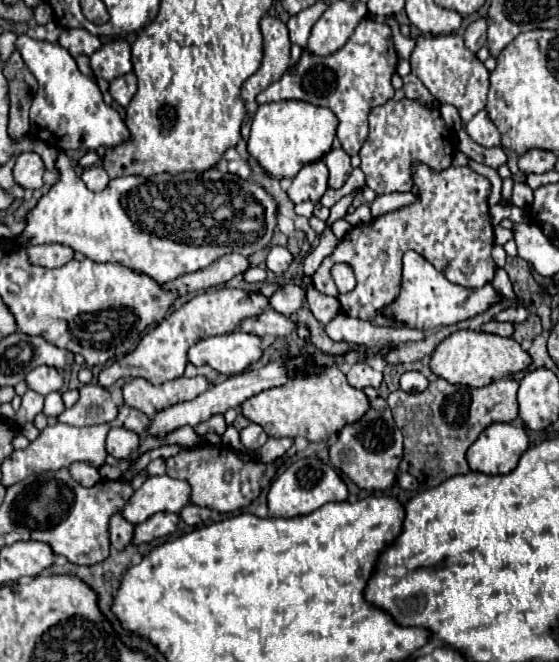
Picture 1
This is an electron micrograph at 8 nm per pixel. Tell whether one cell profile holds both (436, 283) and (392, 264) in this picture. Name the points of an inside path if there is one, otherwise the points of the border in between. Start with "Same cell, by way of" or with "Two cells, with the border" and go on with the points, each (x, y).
Two cells, with the border (387, 305), (391, 304), (400, 293), (403, 280), (403, 257), (410, 250), (421, 254), (434, 268), (443, 272), (444, 276), (452, 284), (476, 288)

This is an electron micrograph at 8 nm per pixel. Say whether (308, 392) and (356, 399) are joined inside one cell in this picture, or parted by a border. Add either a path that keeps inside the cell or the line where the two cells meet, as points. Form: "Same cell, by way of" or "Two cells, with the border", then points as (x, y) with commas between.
Same cell, by way of (332, 398)

